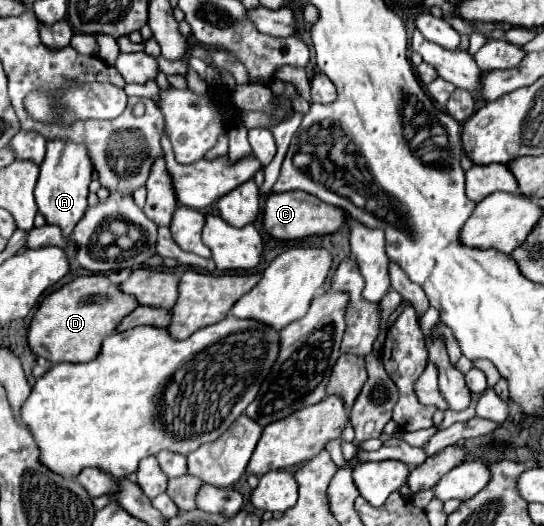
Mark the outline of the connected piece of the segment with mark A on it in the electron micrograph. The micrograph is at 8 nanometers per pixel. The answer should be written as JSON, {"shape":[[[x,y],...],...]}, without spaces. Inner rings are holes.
{"shape":[[[49,140],[47,142],[47,154],[41,164],[41,176],[35,186],[35,202],[39,208],[39,214],[43,214],[47,224],[59,226],[63,232],[63,238],[67,240],[65,254],[69,262],[75,260],[75,242],[71,240],[73,228],[77,222],[83,218],[87,212],[87,192],[89,192],[89,182],[91,182],[93,166],[91,160],[83,148],[83,144],[73,144],[73,142],[63,142],[63,140]]]}

